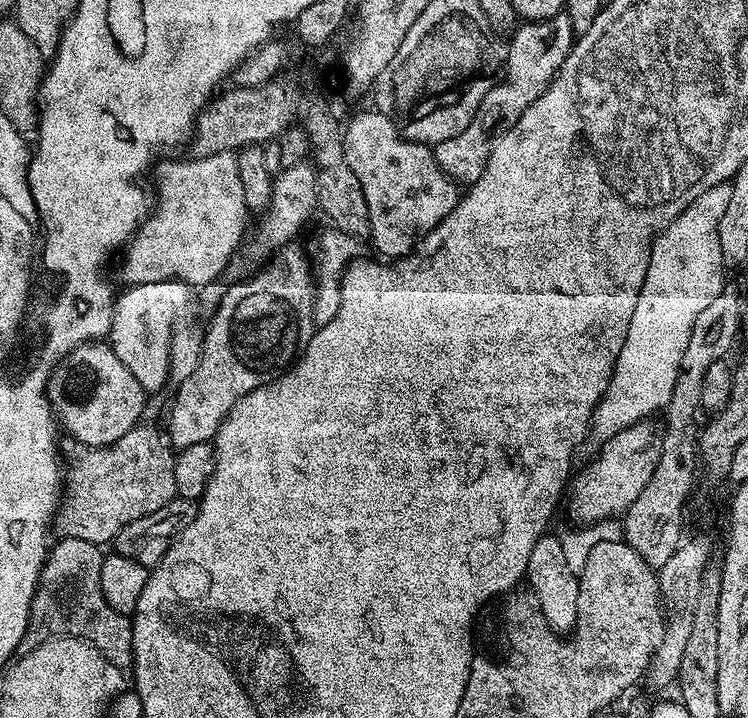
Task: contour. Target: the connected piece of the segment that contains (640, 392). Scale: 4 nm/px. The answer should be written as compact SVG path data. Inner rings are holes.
M727 183L706 190L652 243L646 282L642 282L638 306L634 306L634 318L630 318L630 330L626 330L626 342L622 342L622 354L618 354L610 386L592 411L590 436L596 442L614 438L614 434L639 420L655 417L655 412L656 415L663 413L668 407L682 366L682 354L686 354L686 342L690 342L690 330L694 330L698 314L726 287L722 260L704 256L704 264L700 264L700 256L696 256L696 244L692 244L692 240L696 240L696 220L700 220L700 212L696 210L704 208L704 212L712 216L712 228L718 228L722 213L730 206L731 189L731 183Z

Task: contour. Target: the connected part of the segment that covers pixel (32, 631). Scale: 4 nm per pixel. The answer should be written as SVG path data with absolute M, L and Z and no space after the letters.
M65 536L49 547L48 561L40 571L40 581L32 599L26 634L16 647L19 655L30 654L49 636L73 636L85 640L122 670L132 666L132 622L123 616L102 594L102 562L105 553L82 538Z

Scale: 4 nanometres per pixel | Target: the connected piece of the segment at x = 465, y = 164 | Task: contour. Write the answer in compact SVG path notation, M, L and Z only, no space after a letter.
M566 14L551 16L549 20L521 23L511 33L508 60L502 75L486 94L486 98L482 98L482 106L478 106L470 126L466 126L462 134L454 134L454 138L446 138L446 142L435 145L438 166L442 166L451 180L460 186L471 186L478 182L478 178L482 178L482 170L486 170L486 162L497 136L510 130L510 126L514 126L514 122L518 122L518 118L522 118L522 114L526 114L526 110L530 110L530 106L542 98L544 91L552 85L556 71L571 54L573 43L572 23Z

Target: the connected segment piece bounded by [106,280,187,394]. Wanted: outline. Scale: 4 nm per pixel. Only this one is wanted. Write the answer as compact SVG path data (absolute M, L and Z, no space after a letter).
M163 280L133 284L125 287L124 293L119 293L112 328L108 331L106 340L114 354L118 354L122 366L134 374L138 386L148 384L145 393L152 394L152 376L156 376L152 368L156 368L156 352L164 352L164 348L170 350L172 345L176 321L181 319L178 309L185 301L186 287L180 280Z

